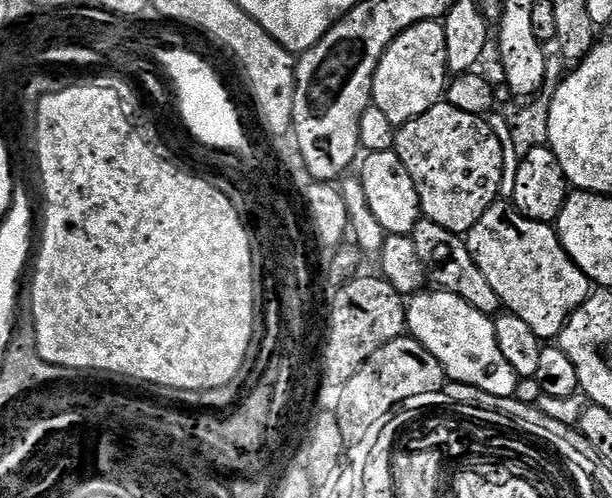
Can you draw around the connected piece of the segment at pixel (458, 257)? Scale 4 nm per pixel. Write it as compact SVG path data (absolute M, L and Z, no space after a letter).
M420 218L417 226L410 234L413 246L417 250L417 258L427 271L427 279L436 289L457 294L457 298L467 299L477 310L495 318L500 315L501 305L497 298L497 290L489 286L485 274L481 274L481 266L473 262L473 254L469 254L466 239L453 230L445 230L445 226L437 226L437 222Z

